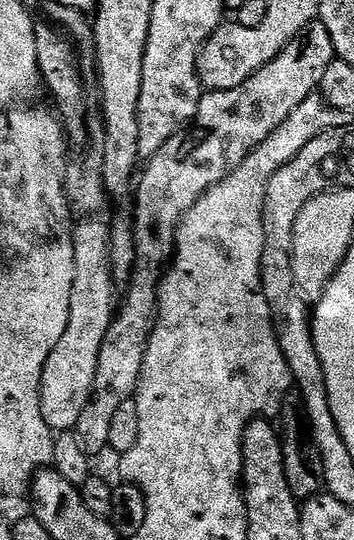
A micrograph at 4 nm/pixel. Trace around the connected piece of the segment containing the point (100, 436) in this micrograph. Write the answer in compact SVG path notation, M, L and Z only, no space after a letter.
M317 20L304 31L302 37L289 44L277 58L270 60L270 64L263 66L257 74L250 76L241 86L229 90L213 90L205 93L200 100L200 107L196 117L192 119L186 132L175 134L162 148L158 148L156 155L147 159L148 166L139 175L134 186L134 215L133 234L136 237L136 264L131 277L127 279L128 291L124 294L124 303L119 303L111 324L108 326L106 338L102 342L100 355L97 358L95 377L95 391L88 401L84 416L74 427L85 441L88 453L96 456L100 449L108 446L108 434L104 425L109 425L110 415L118 411L122 404L126 404L135 395L136 385L142 372L142 364L146 356L148 341L152 330L156 327L156 312L158 309L158 291L162 271L171 263L176 245L176 227L180 225L185 212L194 208L197 200L207 190L214 188L221 180L245 165L246 156L254 148L266 140L286 121L290 112L298 108L307 98L313 97L320 89L322 76L326 76L326 68L337 57L332 36L323 22Z

